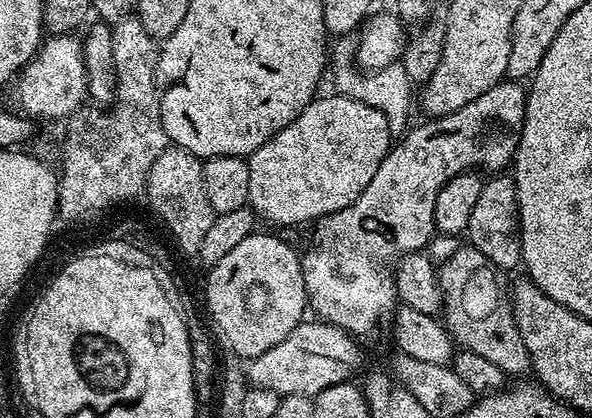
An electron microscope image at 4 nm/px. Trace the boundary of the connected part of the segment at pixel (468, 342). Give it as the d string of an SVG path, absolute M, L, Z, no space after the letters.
M468 243L462 244L449 259L440 262L437 278L441 284L443 324L458 346L464 347L475 355L483 355L487 363L495 363L495 367L499 367L510 378L517 379L530 372L531 362L527 347L523 343L523 335L519 335L519 327L513 314L510 286L508 284L505 286L504 279L497 276L501 275L497 266L491 263L491 259L487 259L483 251Z

